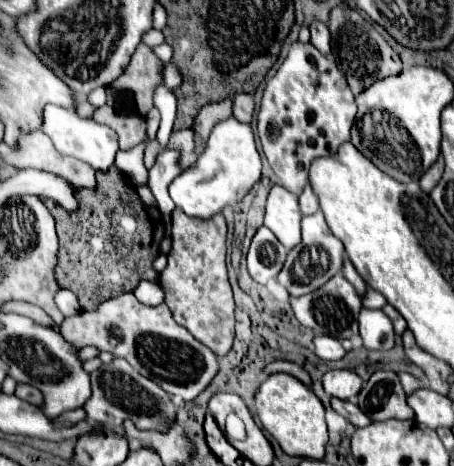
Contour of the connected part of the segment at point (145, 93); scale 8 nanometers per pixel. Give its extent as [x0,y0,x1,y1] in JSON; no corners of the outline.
[114,43,164,117]

